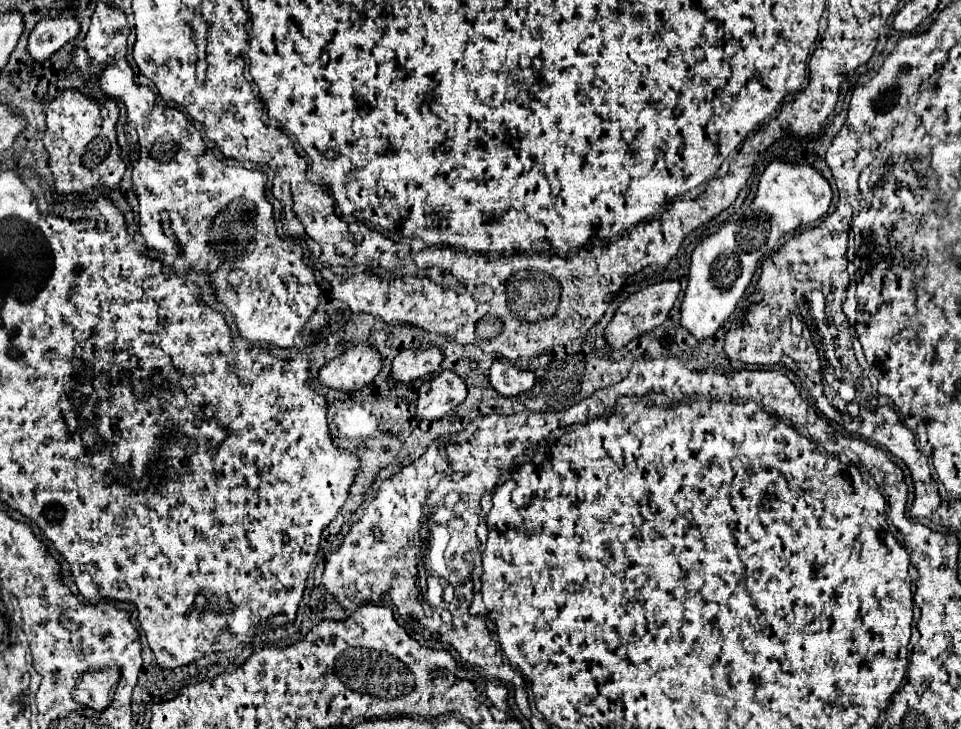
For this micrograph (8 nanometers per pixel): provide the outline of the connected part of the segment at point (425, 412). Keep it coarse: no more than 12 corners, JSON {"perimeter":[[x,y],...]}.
{"perimeter":[[451,370],[419,388],[417,416],[439,420],[461,404],[467,386]]}

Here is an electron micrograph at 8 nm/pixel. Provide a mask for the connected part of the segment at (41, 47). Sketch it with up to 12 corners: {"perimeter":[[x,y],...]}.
{"perimeter":[[73,12],[31,30],[27,52],[45,62],[77,34]]}

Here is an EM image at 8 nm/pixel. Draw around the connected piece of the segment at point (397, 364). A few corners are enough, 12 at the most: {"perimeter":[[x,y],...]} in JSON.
{"perimeter":[[403,350],[391,366],[391,382],[409,384],[435,374],[441,352]]}

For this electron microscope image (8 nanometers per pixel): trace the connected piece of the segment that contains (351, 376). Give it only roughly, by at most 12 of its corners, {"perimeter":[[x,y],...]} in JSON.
{"perimeter":[[359,344],[319,370],[319,384],[353,394],[381,370]]}

